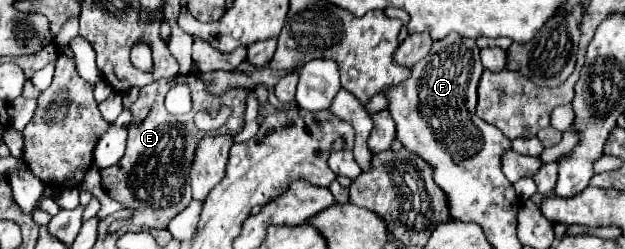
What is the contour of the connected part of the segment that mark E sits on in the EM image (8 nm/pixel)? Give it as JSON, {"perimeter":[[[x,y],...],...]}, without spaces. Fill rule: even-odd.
{"perimeter":[[[176,74],[172,78],[162,78],[162,80],[154,80],[154,82],[146,84],[140,90],[138,100],[130,106],[132,122],[126,128],[128,130],[128,146],[126,146],[124,158],[118,164],[100,170],[104,192],[112,200],[120,202],[124,208],[132,210],[132,218],[130,218],[132,224],[146,226],[146,228],[166,228],[166,224],[176,214],[180,214],[190,202],[190,186],[188,186],[188,176],[184,174],[184,170],[188,170],[192,152],[196,152],[198,142],[204,136],[214,136],[214,134],[220,136],[220,134],[240,132],[244,126],[246,98],[248,98],[246,90],[230,90],[230,92],[222,94],[220,98],[216,98],[216,104],[228,106],[232,110],[232,114],[228,116],[228,120],[222,128],[218,128],[214,132],[204,132],[194,126],[194,114],[198,110],[204,110],[206,106],[210,106],[206,102],[214,102],[214,96],[210,96],[206,92],[202,78]],[[176,84],[186,84],[190,88],[190,94],[192,94],[192,100],[196,106],[194,112],[184,114],[184,116],[174,116],[164,108],[164,96]],[[180,136],[182,136],[184,148],[180,148]],[[156,198],[164,198],[164,200],[158,204]]]}

